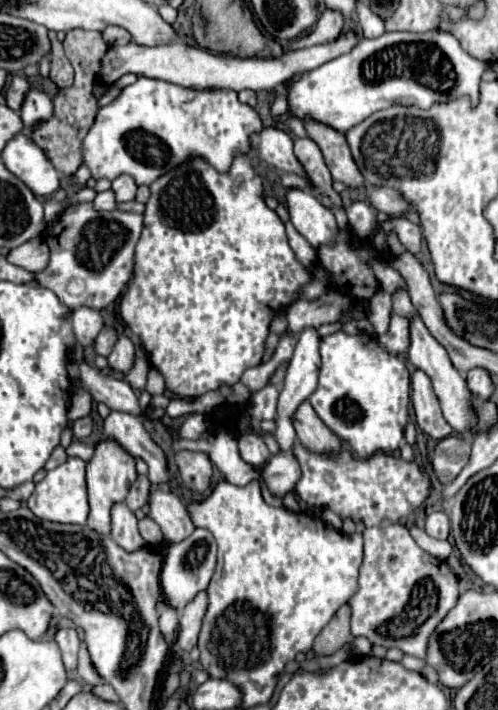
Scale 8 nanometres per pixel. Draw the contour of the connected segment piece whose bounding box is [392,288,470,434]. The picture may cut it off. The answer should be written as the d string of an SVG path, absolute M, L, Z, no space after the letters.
M398 288L392 294L392 312L398 316L404 316L410 320L410 348L408 348L408 360L424 370L434 386L434 392L440 400L442 406L442 414L446 418L446 422L460 434L470 434L470 390L466 388L466 380L458 374L458 370L454 370L444 346L430 334L430 330L426 330L422 318L418 316L414 304L410 302L410 296L406 292L406 288Z

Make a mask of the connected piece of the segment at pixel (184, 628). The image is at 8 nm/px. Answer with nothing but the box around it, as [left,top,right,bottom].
[176,592,208,652]

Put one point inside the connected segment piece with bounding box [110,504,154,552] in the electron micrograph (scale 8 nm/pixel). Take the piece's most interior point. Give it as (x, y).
(125, 533)

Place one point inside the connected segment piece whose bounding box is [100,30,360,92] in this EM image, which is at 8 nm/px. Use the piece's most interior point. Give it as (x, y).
(191, 66)

